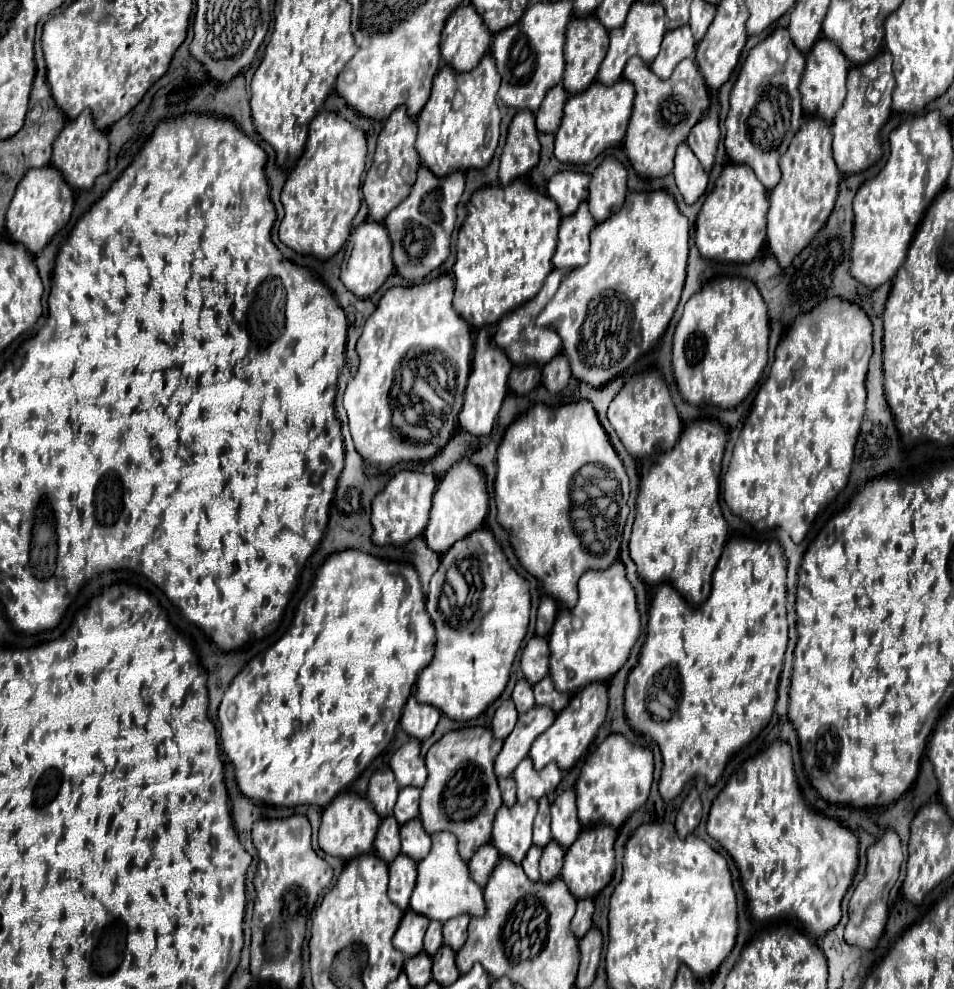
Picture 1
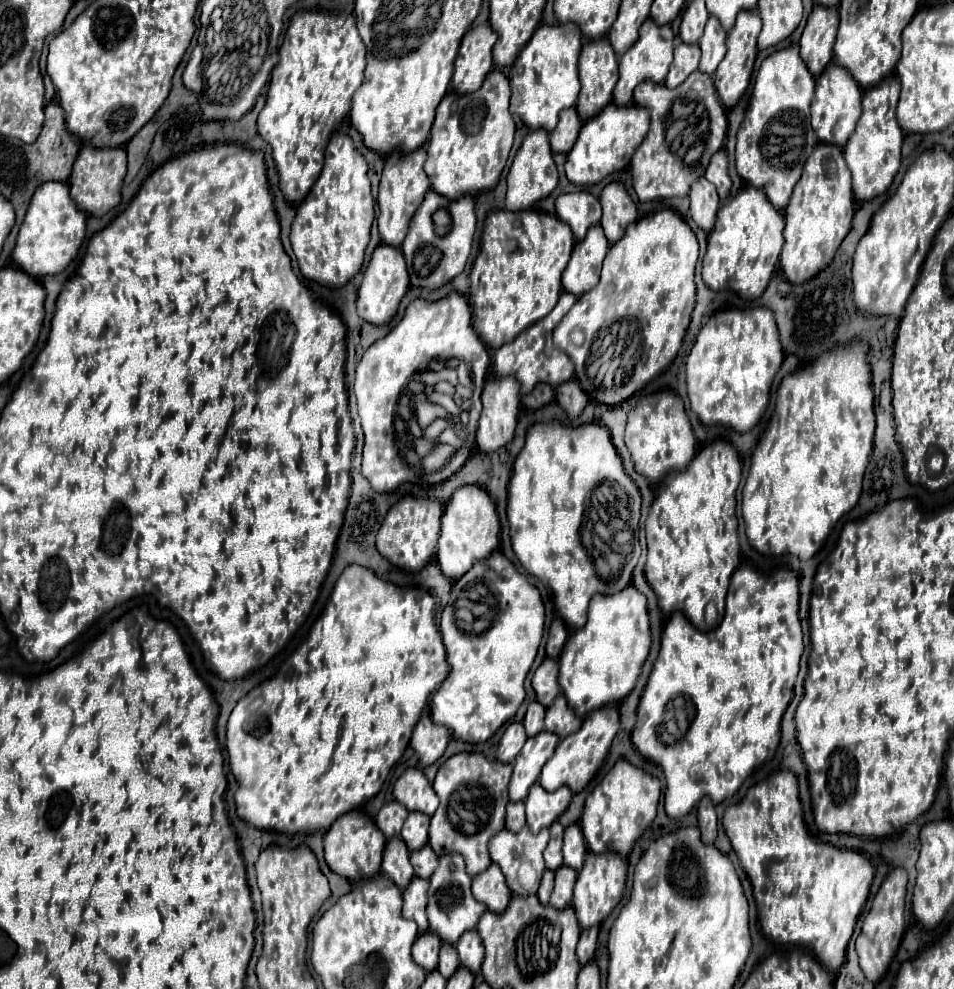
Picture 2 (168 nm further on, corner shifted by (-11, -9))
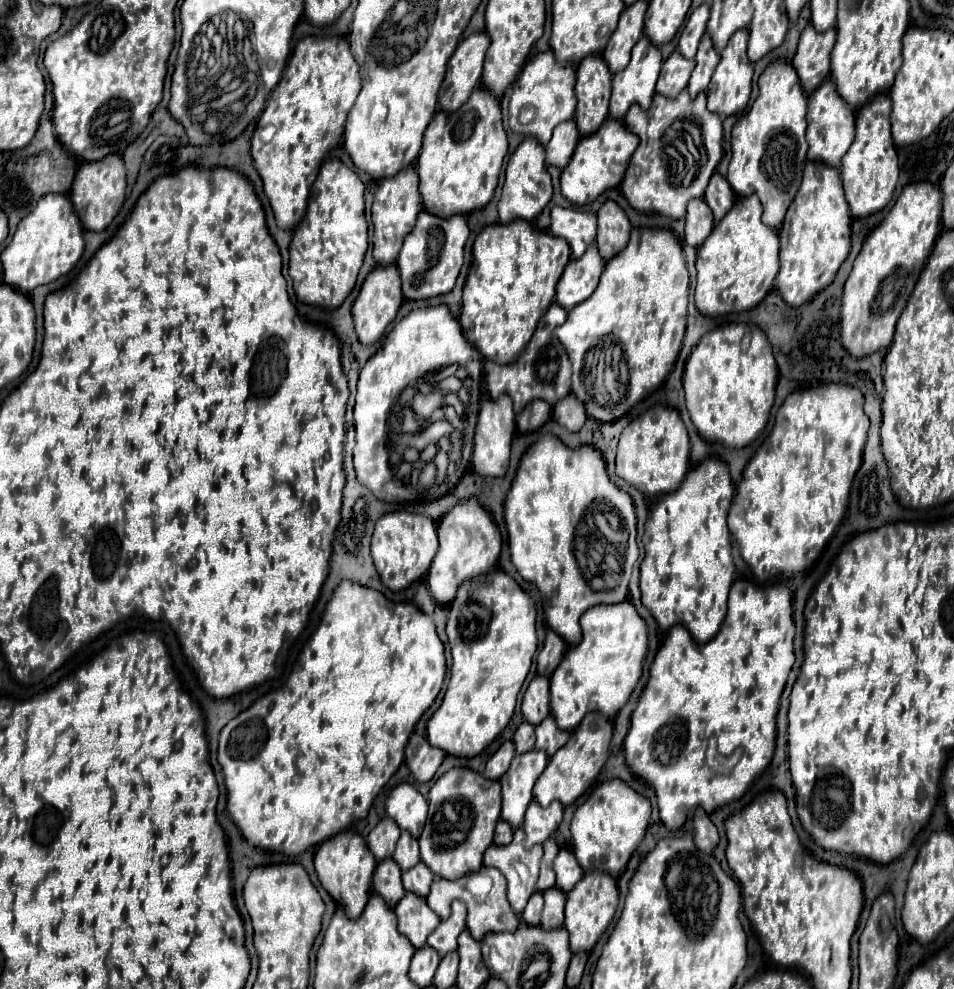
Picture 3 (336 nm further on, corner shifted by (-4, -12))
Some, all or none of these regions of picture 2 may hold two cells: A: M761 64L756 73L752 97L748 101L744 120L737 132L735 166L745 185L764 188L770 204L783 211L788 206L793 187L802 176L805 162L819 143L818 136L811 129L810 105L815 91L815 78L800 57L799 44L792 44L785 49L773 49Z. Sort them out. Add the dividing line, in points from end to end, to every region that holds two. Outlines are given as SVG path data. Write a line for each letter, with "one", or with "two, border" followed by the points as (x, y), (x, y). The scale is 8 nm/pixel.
A: one

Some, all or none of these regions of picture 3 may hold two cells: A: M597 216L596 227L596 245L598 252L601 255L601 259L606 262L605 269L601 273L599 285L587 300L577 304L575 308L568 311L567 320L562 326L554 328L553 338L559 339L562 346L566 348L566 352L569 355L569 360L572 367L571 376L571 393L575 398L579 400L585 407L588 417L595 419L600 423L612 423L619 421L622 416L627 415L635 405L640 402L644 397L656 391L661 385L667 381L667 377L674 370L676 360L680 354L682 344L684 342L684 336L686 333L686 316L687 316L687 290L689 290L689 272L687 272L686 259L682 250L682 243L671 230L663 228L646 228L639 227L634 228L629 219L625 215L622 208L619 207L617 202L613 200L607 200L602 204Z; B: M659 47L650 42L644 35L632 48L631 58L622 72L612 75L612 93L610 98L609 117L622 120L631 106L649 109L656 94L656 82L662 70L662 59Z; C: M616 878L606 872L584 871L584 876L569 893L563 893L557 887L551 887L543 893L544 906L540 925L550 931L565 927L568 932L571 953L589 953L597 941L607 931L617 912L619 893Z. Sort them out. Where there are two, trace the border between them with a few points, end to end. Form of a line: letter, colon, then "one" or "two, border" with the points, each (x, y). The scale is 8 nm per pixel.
A: two, border (632, 226), (626, 245), (606, 262)
B: one
C: two, border (566, 893), (563, 910), (564, 926)

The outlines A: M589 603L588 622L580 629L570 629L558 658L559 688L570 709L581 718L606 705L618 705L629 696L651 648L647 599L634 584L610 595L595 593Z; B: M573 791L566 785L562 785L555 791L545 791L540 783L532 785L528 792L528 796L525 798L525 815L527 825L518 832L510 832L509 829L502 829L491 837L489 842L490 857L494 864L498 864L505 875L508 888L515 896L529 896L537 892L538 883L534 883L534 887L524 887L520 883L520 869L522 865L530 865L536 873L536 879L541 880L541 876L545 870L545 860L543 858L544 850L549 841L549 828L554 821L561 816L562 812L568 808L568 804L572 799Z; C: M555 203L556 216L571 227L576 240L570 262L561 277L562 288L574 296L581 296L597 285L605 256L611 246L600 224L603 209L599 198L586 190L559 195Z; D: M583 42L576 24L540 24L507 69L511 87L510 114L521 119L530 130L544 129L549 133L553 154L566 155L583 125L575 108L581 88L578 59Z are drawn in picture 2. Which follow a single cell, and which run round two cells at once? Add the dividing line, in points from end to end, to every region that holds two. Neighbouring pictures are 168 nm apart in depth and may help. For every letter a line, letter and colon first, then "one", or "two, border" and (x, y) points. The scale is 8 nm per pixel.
A: one
B: two, border (527, 824), (534, 832), (543, 827), (548, 828)
C: two, border (599, 224), (595, 224), (581, 239), (576, 241)
D: two, border (574, 106), (566, 107), (558, 114), (557, 122), (549, 133)

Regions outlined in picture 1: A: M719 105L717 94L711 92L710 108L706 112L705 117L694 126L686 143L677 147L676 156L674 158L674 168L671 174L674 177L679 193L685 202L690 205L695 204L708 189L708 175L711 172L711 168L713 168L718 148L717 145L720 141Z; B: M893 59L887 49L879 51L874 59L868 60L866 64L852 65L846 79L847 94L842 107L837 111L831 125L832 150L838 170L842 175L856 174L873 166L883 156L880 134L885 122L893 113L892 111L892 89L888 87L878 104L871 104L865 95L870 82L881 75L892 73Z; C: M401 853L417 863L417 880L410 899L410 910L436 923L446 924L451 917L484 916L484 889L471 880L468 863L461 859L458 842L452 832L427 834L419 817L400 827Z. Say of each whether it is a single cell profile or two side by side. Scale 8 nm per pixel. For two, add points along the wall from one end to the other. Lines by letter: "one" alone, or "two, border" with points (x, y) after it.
A: two, border (687, 143), (697, 159), (707, 175)
B: one
C: two, border (430, 835), (431, 844), (429, 850), (417, 863)

